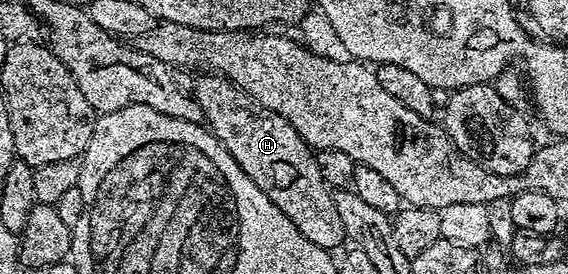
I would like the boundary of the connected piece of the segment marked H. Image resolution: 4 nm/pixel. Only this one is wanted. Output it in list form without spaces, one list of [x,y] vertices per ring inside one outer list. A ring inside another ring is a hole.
[[[202,72],[197,75],[192,89],[192,97],[200,104],[202,117],[211,134],[240,164],[240,168],[300,228],[307,240],[312,240],[320,248],[331,252],[341,242],[347,241],[344,223],[340,220],[340,212],[336,212],[336,204],[331,187],[320,176],[320,168],[314,159],[315,151],[303,140],[276,112],[264,108],[251,100],[239,86],[232,84],[227,78],[213,72]]]

